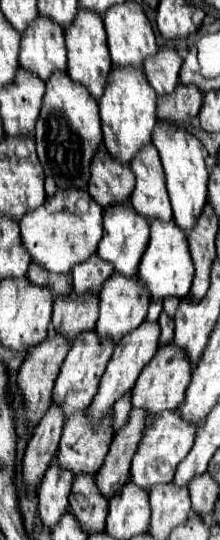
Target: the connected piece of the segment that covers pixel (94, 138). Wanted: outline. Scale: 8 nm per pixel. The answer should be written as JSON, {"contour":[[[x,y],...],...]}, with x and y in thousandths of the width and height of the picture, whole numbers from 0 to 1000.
{"contour":[[[268,137],[268,144],[232,144],[214,156],[214,170],[195,181],[195,204],[177,226],[159,233],[159,263],[168,289],[195,307],[205,326],[232,326],[259,337],[259,348],[286,352],[386,352],[414,330],[405,307],[468,267],[459,219],[441,189],[359,159],[323,152],[305,137]]]}

